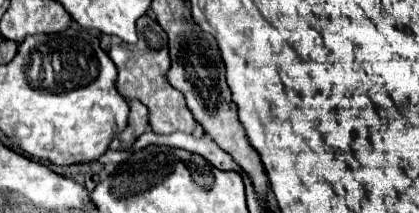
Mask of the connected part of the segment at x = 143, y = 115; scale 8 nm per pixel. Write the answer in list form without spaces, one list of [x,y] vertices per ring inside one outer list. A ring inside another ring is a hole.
[[[132,101],[130,103],[130,117],[128,117],[128,127],[126,131],[122,131],[118,135],[118,141],[122,145],[122,149],[130,147],[150,125],[150,115],[148,115],[148,109],[140,103],[140,101]]]

